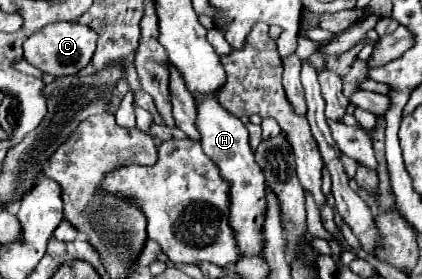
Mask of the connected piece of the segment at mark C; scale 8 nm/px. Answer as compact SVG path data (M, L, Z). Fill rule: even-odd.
M78 22L50 24L48 28L42 28L40 32L32 34L24 42L24 58L32 66L40 68L46 74L52 74L54 78L78 74L90 62L94 50L96 50L96 32L84 24L78 24Z

